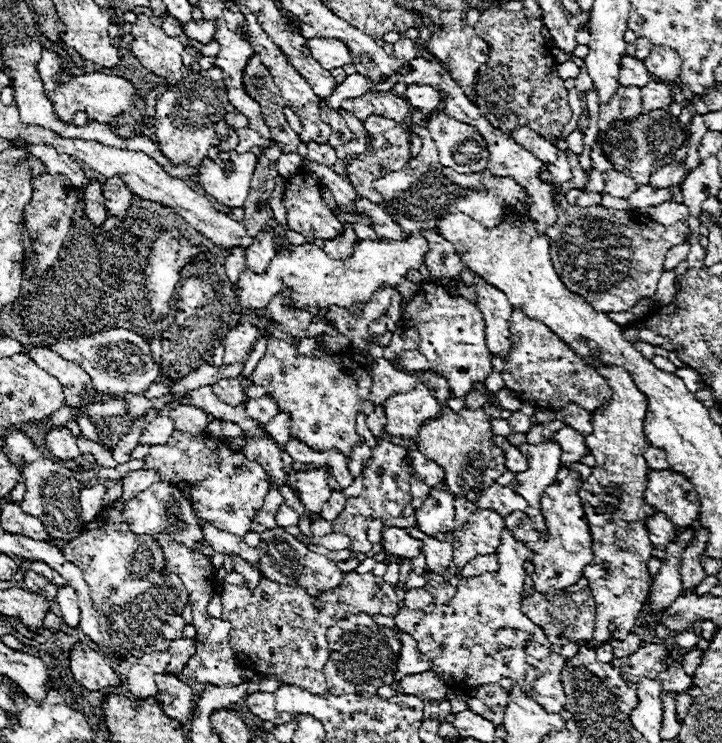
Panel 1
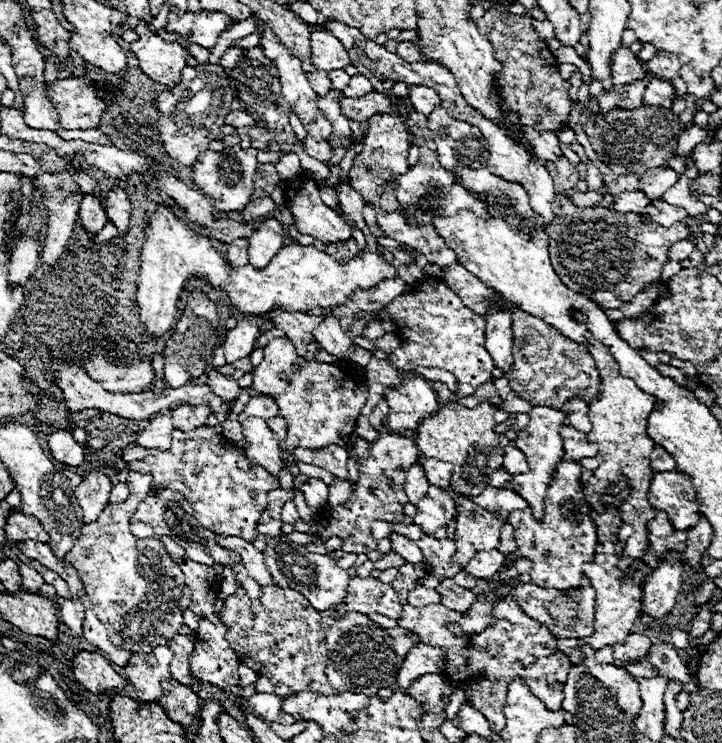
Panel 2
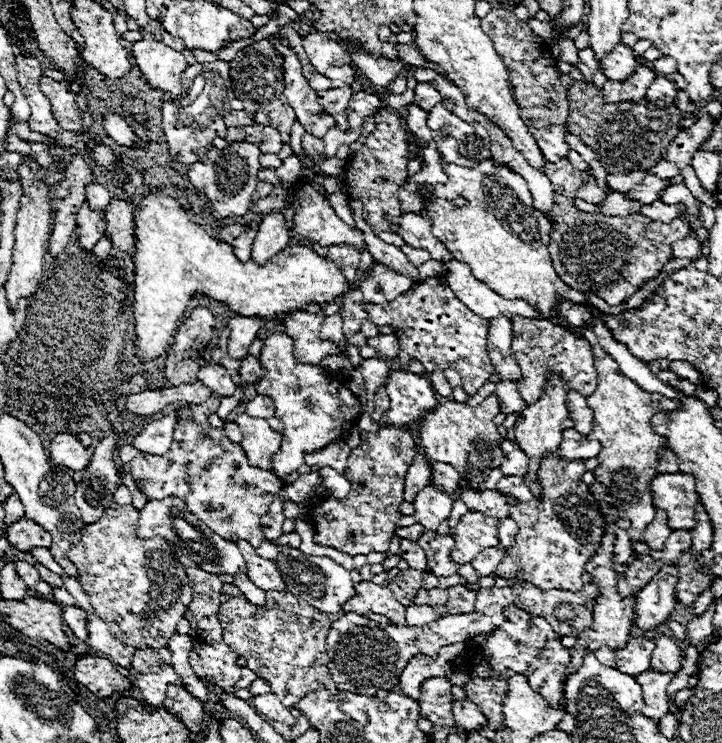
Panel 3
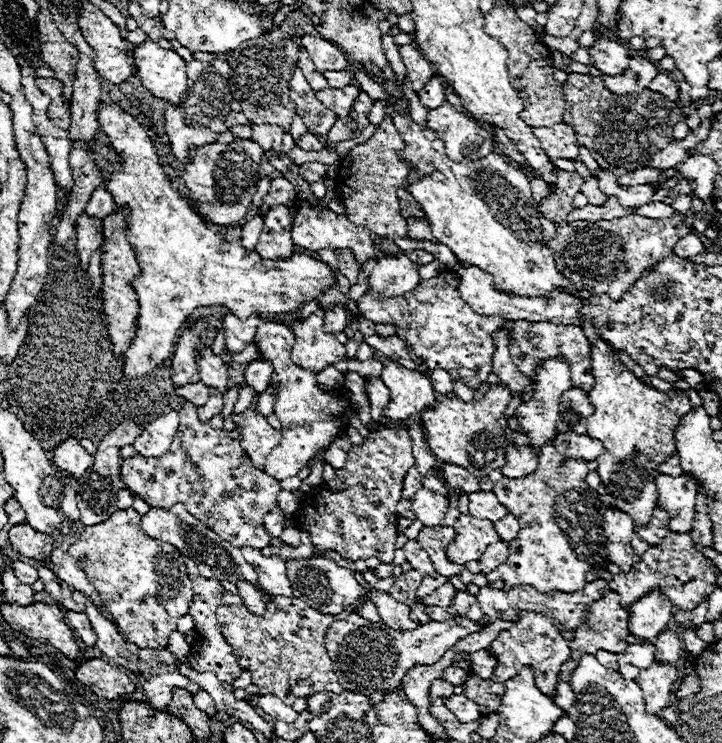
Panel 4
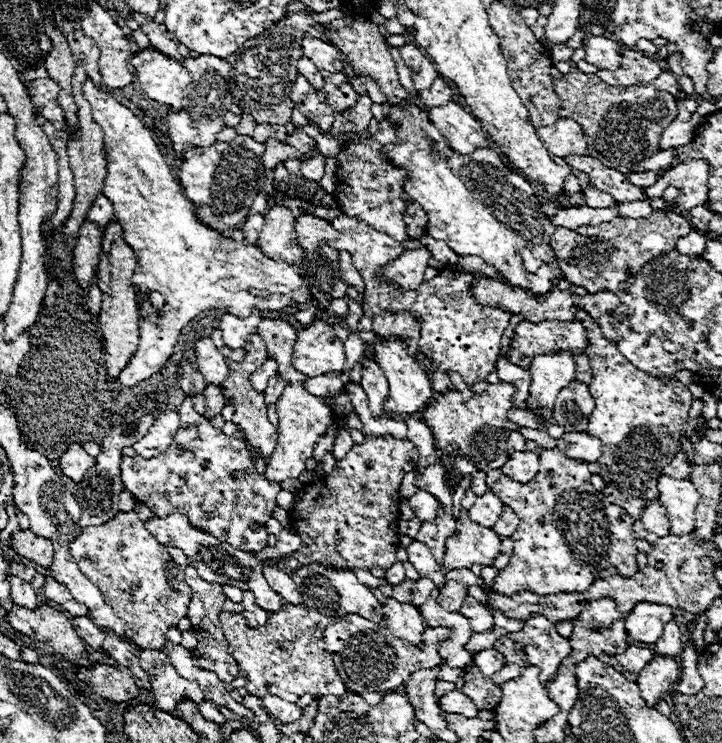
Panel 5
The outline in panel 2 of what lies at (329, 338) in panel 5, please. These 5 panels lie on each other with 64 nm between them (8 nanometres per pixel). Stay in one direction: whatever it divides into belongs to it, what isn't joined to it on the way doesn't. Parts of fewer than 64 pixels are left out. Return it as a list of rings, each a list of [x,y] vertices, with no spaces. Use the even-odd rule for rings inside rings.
[[[272,310],[270,318],[276,328],[280,328],[296,348],[296,354],[304,360],[314,360],[314,354],[318,352],[314,342],[314,330],[324,320],[324,316],[310,316],[306,312],[284,312],[284,310]]]

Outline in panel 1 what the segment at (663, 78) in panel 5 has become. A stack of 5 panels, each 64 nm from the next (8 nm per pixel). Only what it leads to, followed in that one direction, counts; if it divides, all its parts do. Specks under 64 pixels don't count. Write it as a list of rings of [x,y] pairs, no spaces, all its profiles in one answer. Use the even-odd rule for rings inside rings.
[[[648,82],[642,88],[642,112],[650,110],[668,110],[672,104],[672,90],[664,82]]]

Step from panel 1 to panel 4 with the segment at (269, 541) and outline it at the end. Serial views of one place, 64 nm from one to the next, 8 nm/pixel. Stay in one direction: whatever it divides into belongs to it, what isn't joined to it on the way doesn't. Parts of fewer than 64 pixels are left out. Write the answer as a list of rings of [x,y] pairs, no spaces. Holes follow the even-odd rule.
[[[296,558],[296,560],[286,560],[286,564],[288,564],[288,578],[292,580],[292,588],[296,588],[296,598],[304,600],[310,608],[336,616],[348,606],[352,606],[354,612],[358,612],[360,616],[372,622],[380,622],[380,614],[376,612],[374,602],[368,600],[366,590],[356,582],[350,570],[338,566],[328,558]]]

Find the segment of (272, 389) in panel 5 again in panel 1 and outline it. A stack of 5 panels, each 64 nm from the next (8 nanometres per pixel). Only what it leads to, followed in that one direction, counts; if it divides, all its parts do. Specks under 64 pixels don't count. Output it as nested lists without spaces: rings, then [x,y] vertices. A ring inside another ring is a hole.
[[[262,396],[262,398],[256,398],[256,400],[250,398],[250,400],[244,404],[244,408],[246,408],[246,412],[248,412],[250,418],[260,420],[260,424],[264,424],[264,426],[266,426],[276,414],[280,414],[278,404],[274,402],[272,396]]]

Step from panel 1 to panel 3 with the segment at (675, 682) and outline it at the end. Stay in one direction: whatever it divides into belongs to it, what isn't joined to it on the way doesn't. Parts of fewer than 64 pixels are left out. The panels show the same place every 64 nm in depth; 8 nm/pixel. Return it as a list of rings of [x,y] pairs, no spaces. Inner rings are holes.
[[[658,636],[654,640],[656,648],[652,652],[652,668],[660,670],[660,672],[678,672],[682,666],[682,648],[678,646],[678,642],[670,636]]]

